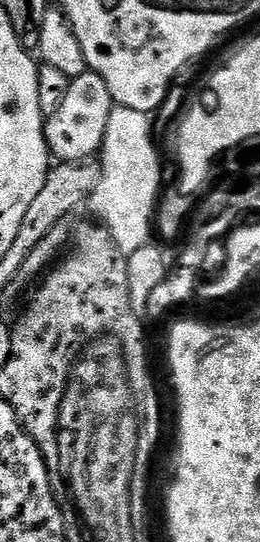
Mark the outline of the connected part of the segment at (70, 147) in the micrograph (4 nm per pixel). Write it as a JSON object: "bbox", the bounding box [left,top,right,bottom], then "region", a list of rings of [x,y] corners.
{"bbox":[46,69,116,163],"region":[[[87,69],[84,74],[71,79],[68,94],[60,109],[46,120],[46,143],[51,156],[58,163],[84,163],[93,160],[102,150],[102,142],[108,129],[108,117],[114,112],[116,104],[108,85],[96,72]]]}

